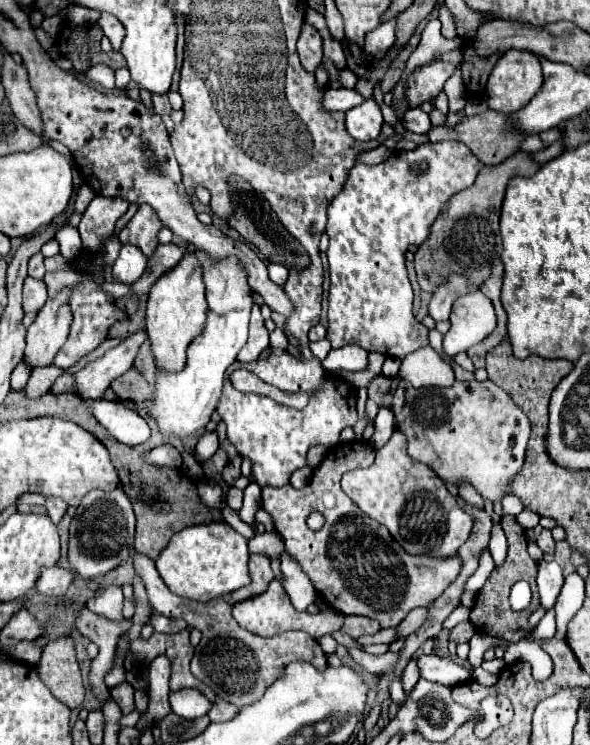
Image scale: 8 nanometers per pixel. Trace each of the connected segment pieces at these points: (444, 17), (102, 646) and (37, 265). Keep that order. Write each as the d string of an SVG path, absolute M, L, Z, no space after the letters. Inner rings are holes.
M441 3L439 7L439 21L441 21L441 35L445 35L447 39L457 37L457 23L455 17L451 15L451 11Z
M87 607L79 609L75 615L75 627L77 631L87 637L89 641L93 641L99 647L99 655L93 659L91 663L91 685L97 697L101 697L103 701L107 701L107 687L103 683L103 677L107 675L111 663L113 663L113 655L115 655L115 643L119 641L121 633L127 631L133 625L131 619L127 621L111 621L103 615L91 613Z
M41 253L33 255L33 259L29 259L29 275L37 277L37 279L43 279L45 267L43 267L43 255Z

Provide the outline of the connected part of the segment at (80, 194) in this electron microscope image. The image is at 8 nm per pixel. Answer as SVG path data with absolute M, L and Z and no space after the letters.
M85 183L79 191L77 191L77 199L75 199L75 211L77 213L83 213L83 209L89 205L89 201L95 197L97 193L95 193L95 189L89 185L89 183Z

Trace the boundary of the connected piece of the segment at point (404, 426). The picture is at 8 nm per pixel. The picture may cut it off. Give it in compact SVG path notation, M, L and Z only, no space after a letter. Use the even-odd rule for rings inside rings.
M399 381L393 393L393 415L397 429L407 435L413 459L429 465L443 481L455 487L461 479L467 479L483 499L501 501L509 491L511 479L523 467L531 433L529 419L491 381L455 381L451 387L421 389Z

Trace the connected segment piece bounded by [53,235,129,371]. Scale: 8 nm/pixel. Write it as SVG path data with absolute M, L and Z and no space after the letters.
M111 235L109 239L105 239L105 243L95 253L81 251L81 255L71 261L73 271L77 271L83 279L81 279L81 283L77 283L73 287L73 293L71 293L71 299L69 299L69 307L71 307L71 313L73 313L73 323L71 323L69 339L59 349L59 353L55 355L55 361L53 361L55 367L61 367L63 371L69 369L69 367L73 367L81 357L85 357L87 353L91 353L95 347L99 347L109 337L109 329L117 321L129 317L123 309L119 309L115 305L115 297L107 295L101 289L101 283L103 283L103 267L105 265L113 265L113 261L117 259L117 253L121 251L121 247L123 245L117 239L117 235Z

